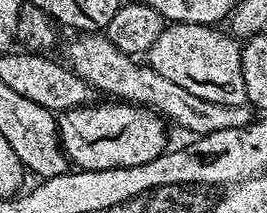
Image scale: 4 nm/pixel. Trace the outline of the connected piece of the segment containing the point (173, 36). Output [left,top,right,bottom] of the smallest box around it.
[148,23,247,106]

